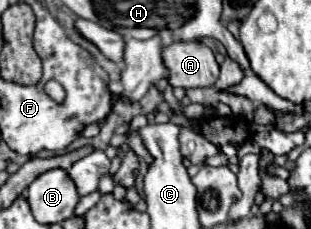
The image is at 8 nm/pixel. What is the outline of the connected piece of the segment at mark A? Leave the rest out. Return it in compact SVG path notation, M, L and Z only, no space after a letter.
M179 41L165 47L163 61L169 69L171 87L213 87L219 77L213 51L199 41Z

